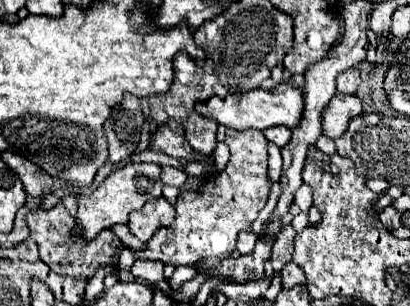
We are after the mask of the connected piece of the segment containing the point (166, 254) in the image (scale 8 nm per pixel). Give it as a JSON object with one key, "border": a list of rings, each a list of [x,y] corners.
{"border":[[[227,129],[225,143],[231,151],[227,167],[207,177],[197,191],[183,189],[177,197],[175,221],[157,229],[147,249],[137,251],[137,257],[171,265],[195,265],[207,257],[223,259],[235,251],[237,235],[241,231],[251,231],[253,221],[267,203],[271,187],[267,169],[267,139],[259,129]]]}

